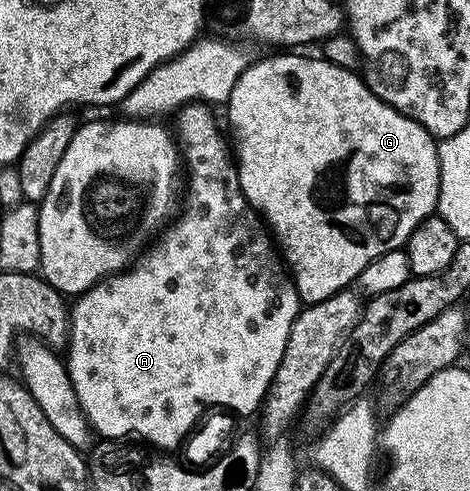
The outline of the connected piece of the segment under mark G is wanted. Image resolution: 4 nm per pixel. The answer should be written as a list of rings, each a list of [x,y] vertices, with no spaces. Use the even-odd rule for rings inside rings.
[[[277,52],[274,58],[261,58],[250,61],[249,66],[239,76],[235,88],[231,88],[231,96],[227,103],[229,109],[229,126],[233,129],[231,142],[235,147],[235,161],[237,175],[241,181],[241,191],[245,198],[253,205],[253,209],[261,215],[266,227],[271,231],[276,245],[283,251],[283,261],[292,277],[293,287],[297,290],[297,297],[302,303],[327,300],[327,296],[352,287],[358,276],[379,256],[392,250],[400,250],[405,242],[419,228],[424,218],[430,217],[437,209],[439,196],[439,156],[438,139],[427,132],[427,128],[420,126],[415,120],[403,116],[391,104],[379,100],[375,92],[366,84],[360,73],[339,68],[335,64],[326,62],[324,57],[308,58],[305,52]]]

